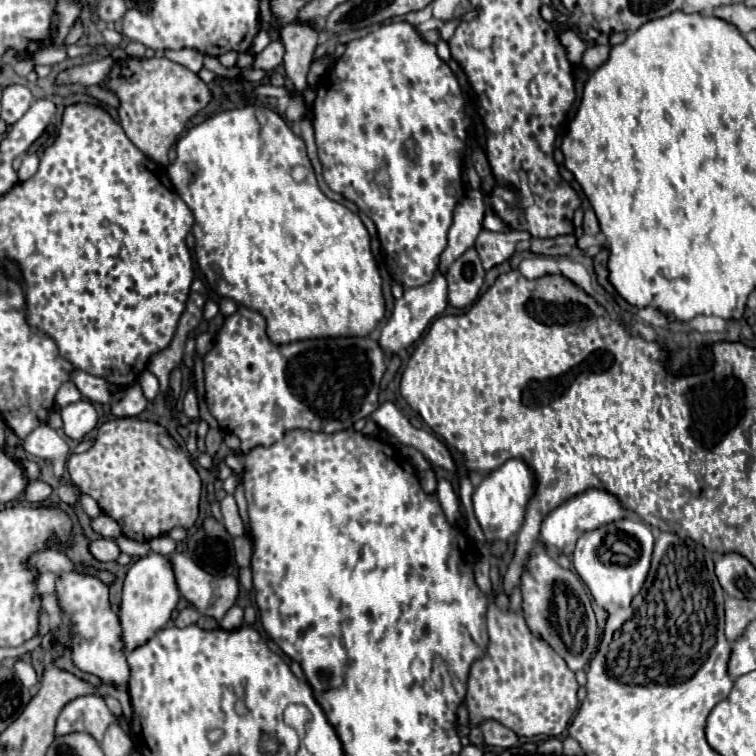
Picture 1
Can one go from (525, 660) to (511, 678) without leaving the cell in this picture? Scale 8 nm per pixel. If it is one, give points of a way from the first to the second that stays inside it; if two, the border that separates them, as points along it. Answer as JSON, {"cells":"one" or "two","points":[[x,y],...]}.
{"cells":"one","points":[[525,683]]}

